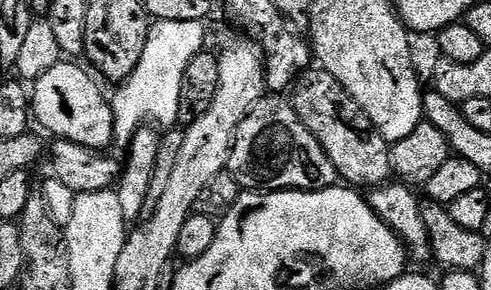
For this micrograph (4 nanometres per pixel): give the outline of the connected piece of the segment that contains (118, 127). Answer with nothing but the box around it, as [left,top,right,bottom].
[110,20,206,146]

